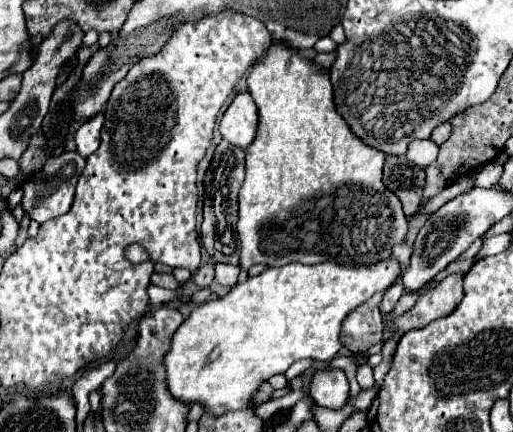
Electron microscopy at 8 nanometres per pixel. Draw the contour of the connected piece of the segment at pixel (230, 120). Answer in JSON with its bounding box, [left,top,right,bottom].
[219,92,259,150]

